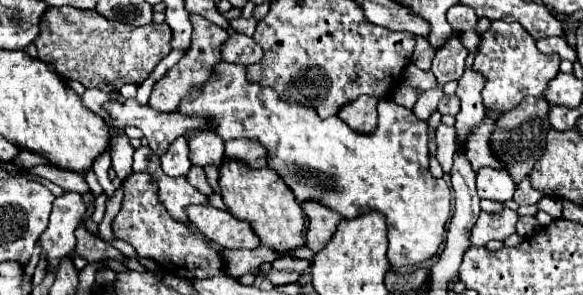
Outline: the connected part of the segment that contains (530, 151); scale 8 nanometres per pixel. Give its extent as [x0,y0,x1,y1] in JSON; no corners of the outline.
[492,98,552,184]

